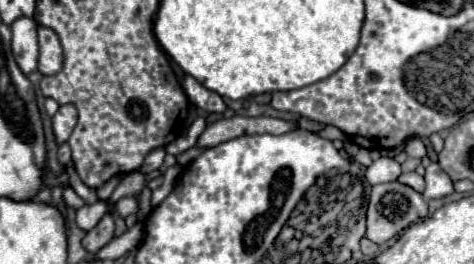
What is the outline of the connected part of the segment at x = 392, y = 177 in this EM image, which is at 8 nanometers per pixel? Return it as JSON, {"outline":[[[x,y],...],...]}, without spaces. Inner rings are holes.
{"outline":[[[378,157],[368,169],[366,169],[366,179],[370,185],[378,185],[378,183],[388,183],[388,181],[396,181],[400,175],[400,165],[392,159],[392,157]]]}

